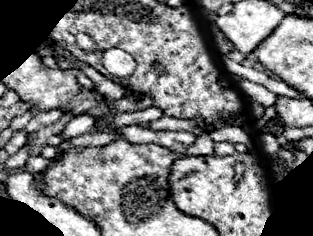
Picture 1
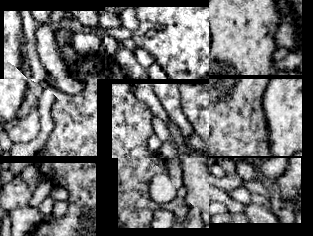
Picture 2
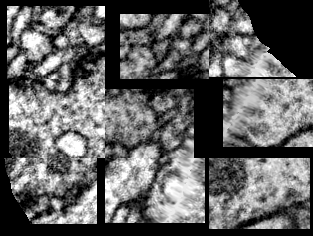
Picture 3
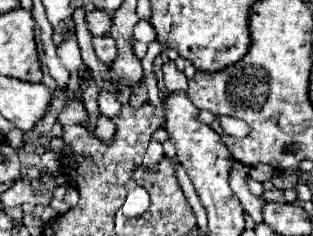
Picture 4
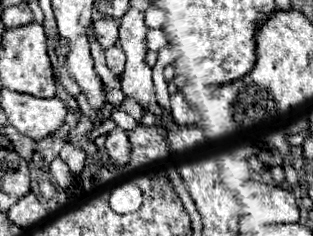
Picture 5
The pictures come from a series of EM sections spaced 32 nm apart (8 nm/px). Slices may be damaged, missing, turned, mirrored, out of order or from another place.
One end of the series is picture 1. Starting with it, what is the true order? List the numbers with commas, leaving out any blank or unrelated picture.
1, 2, 3, 4, 5

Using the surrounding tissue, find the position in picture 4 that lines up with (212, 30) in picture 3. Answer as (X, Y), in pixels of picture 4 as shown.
(102, 32)

